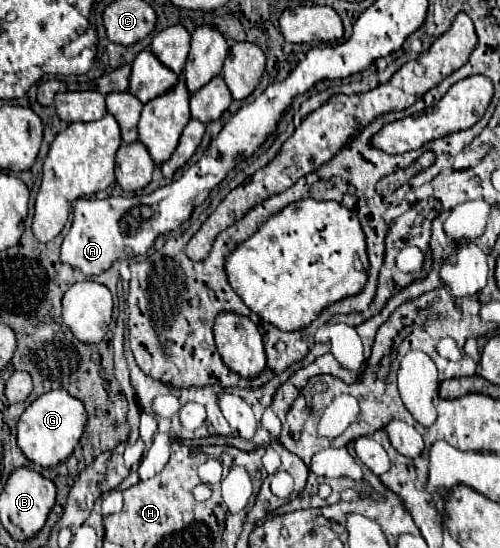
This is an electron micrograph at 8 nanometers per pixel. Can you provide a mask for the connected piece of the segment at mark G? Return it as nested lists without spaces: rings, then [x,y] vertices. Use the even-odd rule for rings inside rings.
[[[65,390],[45,392],[21,414],[17,424],[17,444],[29,462],[41,468],[55,468],[73,454],[85,430],[85,422],[87,412],[81,400],[69,396]]]

